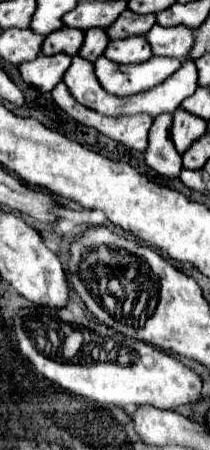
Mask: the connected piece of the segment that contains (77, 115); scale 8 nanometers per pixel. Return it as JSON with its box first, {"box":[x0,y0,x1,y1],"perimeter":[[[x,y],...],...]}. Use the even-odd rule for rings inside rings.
{"box":[51,83,151,151],"perimeter":[[[63,83],[55,85],[55,89],[51,91],[51,97],[57,103],[57,107],[63,109],[75,121],[97,129],[99,133],[111,137],[113,141],[129,149],[135,149],[135,151],[147,149],[147,131],[151,127],[149,115],[141,113],[135,117],[103,117],[101,113],[95,113],[93,109],[79,105]]]}

